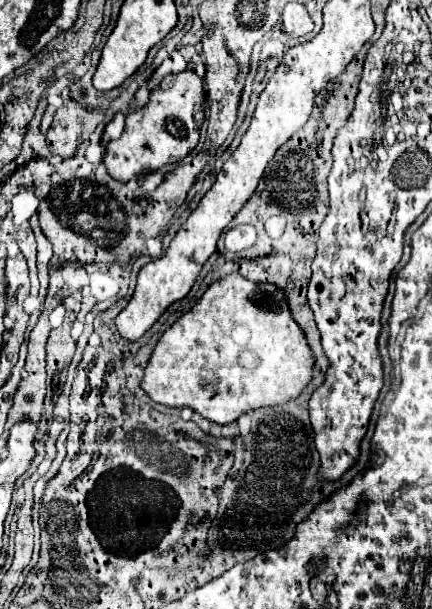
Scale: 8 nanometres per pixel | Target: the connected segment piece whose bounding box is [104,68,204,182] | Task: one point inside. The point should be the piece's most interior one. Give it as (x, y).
(163, 132)

